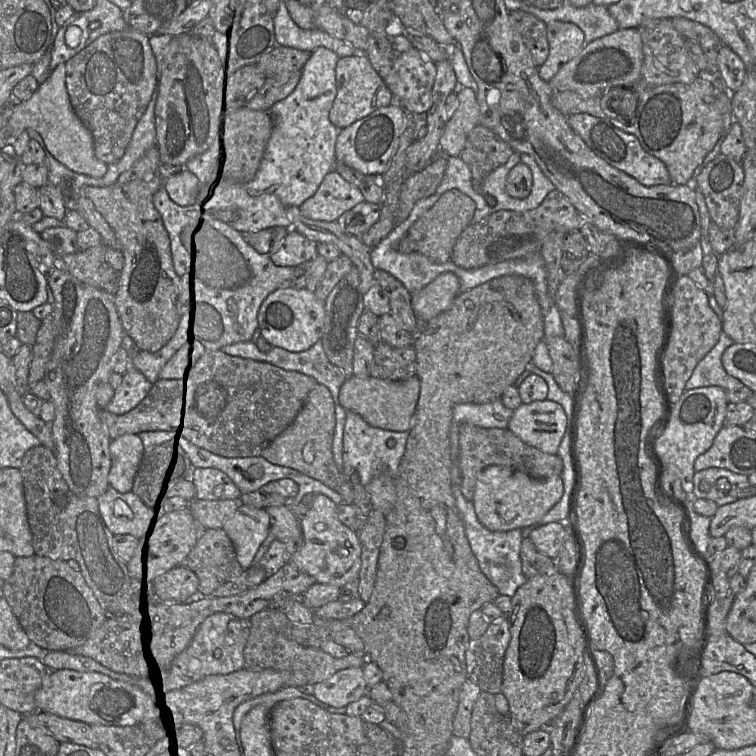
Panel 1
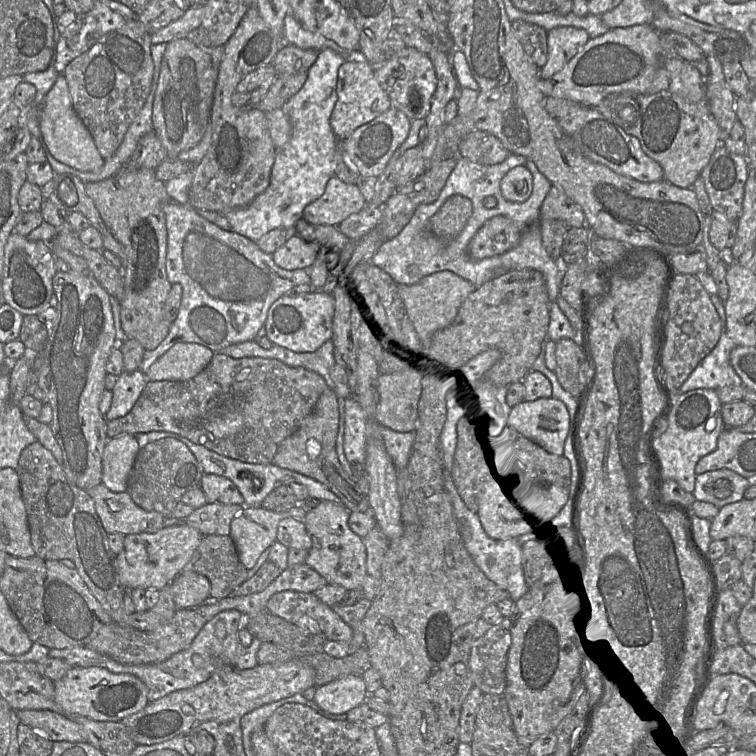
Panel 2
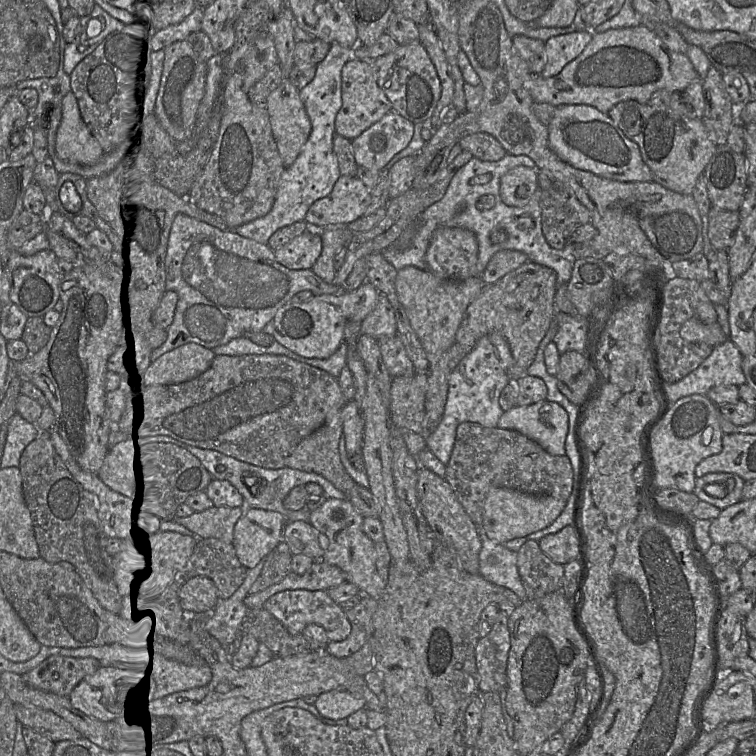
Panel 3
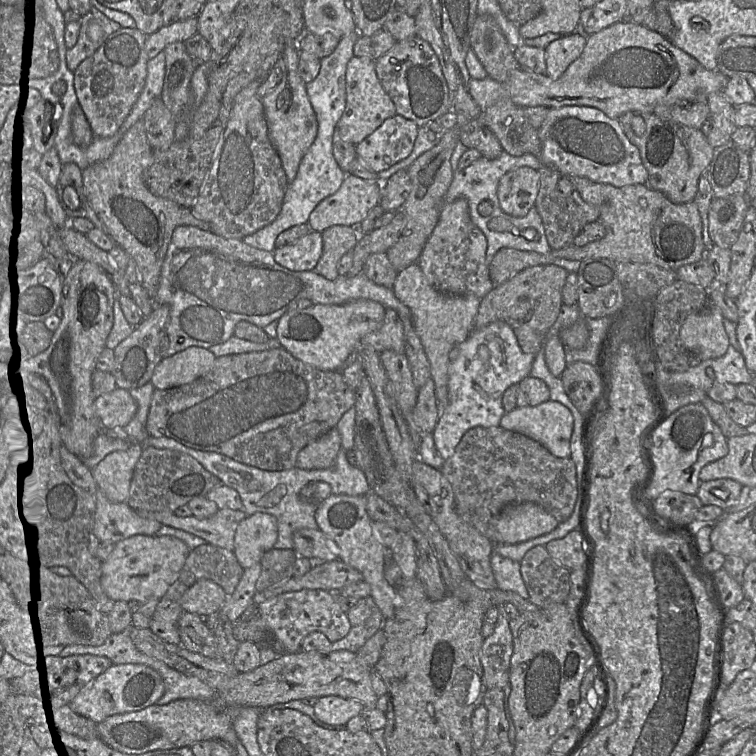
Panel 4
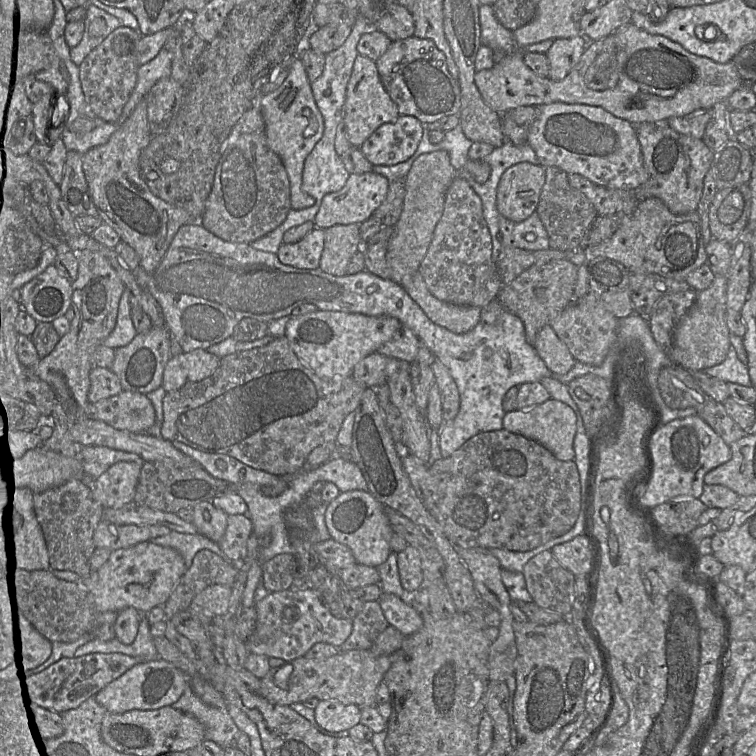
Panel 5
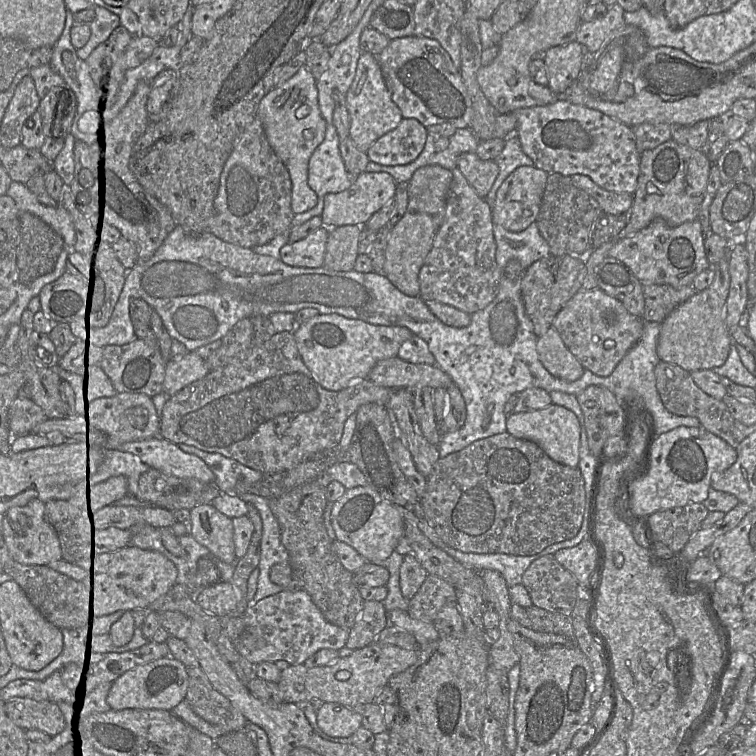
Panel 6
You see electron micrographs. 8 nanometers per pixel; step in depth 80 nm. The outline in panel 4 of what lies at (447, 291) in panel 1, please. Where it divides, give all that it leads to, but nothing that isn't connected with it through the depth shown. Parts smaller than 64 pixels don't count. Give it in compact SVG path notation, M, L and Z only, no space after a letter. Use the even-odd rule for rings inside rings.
M417 263L398 272L393 291L395 296L411 311L415 332L421 340L430 363L430 379L434 382L436 404L440 416L448 405L450 353L456 346L465 341L474 330L474 320L481 299L474 294L453 296L437 291L429 283Z

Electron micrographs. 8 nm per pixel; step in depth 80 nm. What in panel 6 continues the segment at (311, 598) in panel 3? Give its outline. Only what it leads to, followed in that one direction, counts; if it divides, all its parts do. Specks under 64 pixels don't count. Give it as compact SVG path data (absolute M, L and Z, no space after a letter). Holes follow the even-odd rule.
M284 589L257 602L252 602L243 614L243 618L245 630L232 643L239 654L253 664L284 660L290 665L298 665L304 664L308 658L321 649L337 650L339 655L348 651L344 647L348 639L349 630L326 621L308 593L303 589L294 592Z

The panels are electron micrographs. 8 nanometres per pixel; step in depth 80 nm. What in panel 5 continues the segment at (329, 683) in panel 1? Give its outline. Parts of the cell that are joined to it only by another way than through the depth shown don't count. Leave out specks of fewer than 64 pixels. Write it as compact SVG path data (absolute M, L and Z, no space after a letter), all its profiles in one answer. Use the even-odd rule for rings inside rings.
M321 700L314 708L314 714L317 724L335 737L347 736L348 731L360 723L360 707L354 704L343 704L338 700Z

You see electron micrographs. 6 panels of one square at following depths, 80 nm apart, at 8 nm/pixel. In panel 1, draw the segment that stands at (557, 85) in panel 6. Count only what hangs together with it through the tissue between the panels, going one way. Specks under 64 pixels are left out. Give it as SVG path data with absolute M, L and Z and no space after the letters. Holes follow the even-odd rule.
M552 21L546 24L549 53L546 61L538 67L538 75L549 82L553 76L575 57L584 47L584 33L574 23Z

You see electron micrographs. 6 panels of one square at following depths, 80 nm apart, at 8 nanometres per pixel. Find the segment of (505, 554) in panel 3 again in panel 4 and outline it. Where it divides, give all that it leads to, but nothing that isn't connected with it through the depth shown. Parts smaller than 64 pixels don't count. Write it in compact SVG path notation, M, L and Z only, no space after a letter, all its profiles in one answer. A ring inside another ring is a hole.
M493 551L490 564L499 589L516 592L522 598L528 599L529 594L520 572L520 562Z

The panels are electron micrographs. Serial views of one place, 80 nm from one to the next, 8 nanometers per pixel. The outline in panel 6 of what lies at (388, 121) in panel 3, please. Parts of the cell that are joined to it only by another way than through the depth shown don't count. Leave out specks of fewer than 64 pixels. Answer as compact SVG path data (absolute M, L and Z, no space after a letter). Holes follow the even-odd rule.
M403 118L399 125L378 138L366 155L370 162L383 166L406 165L423 151L427 129L414 118Z

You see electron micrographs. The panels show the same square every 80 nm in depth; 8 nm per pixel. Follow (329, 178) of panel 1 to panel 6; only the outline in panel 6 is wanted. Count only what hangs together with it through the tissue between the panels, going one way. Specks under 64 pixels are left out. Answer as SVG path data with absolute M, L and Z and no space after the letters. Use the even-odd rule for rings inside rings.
M362 172L352 177L352 184L348 189L325 196L321 214L324 227L334 229L346 225L365 226L375 212L395 198L397 183L388 173Z

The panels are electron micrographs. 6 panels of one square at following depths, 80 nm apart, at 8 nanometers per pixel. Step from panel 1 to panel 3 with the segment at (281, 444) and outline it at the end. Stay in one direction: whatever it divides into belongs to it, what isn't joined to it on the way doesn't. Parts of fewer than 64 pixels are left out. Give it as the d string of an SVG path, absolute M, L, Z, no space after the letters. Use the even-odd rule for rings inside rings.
M340 413L329 415L326 422L315 432L304 438L286 460L285 467L321 475L338 490L343 492L354 508L363 517L379 516L376 499L367 488L356 484L344 469L338 452L340 438L343 435Z

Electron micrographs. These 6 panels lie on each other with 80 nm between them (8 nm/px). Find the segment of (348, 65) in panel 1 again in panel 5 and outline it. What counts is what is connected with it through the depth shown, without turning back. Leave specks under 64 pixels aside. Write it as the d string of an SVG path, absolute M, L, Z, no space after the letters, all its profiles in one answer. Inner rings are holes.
M358 54L347 85L344 105L343 123L349 143L360 148L376 129L385 123L396 121L399 116L396 103L383 86L376 62Z

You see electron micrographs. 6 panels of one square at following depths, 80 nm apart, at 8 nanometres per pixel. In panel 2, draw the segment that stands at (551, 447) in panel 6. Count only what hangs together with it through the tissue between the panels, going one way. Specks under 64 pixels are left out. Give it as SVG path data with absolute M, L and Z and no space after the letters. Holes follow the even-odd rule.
M540 398L519 402L508 409L500 426L520 434L551 454L562 455L569 430L569 413L561 401Z

